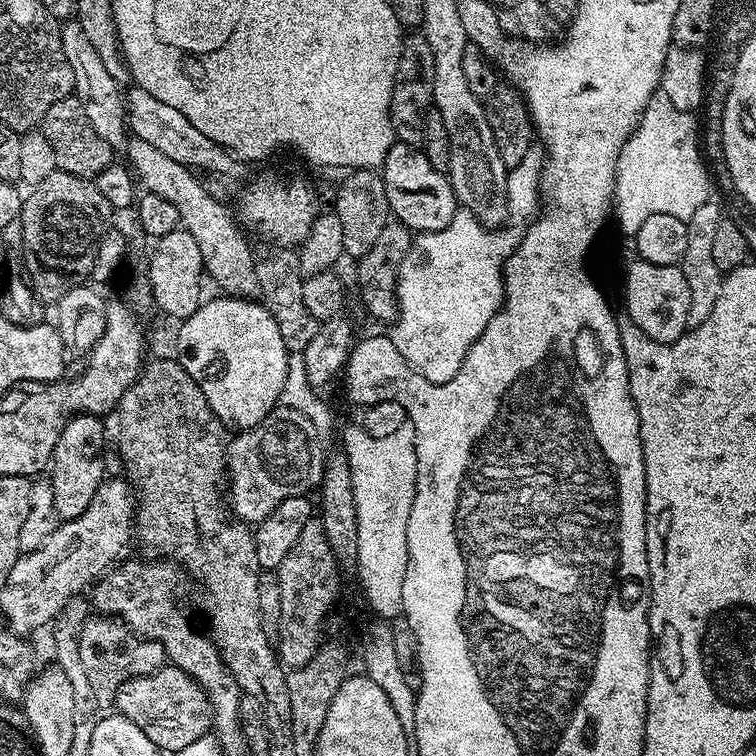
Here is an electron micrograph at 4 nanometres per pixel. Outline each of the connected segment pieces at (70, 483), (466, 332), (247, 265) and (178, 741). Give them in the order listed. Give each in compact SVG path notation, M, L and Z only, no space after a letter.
M77 414L71 416L58 438L58 446L54 446L52 463L50 465L50 483L54 490L54 510L59 514L61 521L73 520L90 506L98 486L106 478L104 472L104 423L105 421L99 416L86 416Z
M458 210L450 226L417 235L407 260L400 267L396 291L400 314L394 321L396 329L391 329L390 335L398 350L426 377L429 384L450 382L450 378L458 374L468 351L504 302L504 265L518 243L515 235L512 237L504 231L481 224L480 219L467 210Z
M132 138L126 145L127 152L127 163L134 171L134 176L142 185L143 191L158 195L159 198L164 198L177 207L180 215L179 227L185 228L193 236L194 242L198 242L198 250L202 250L207 279L209 281L212 279L225 296L256 300L261 295L260 279L256 273L257 261L252 260L252 248L247 240L249 237L241 230L237 217L230 211L229 205L227 208L222 201L215 200L193 169L174 162L157 147Z
M165 666L154 674L132 676L116 692L114 708L158 746L161 753L174 754L190 742L209 735L212 728L212 706L208 695L181 668Z

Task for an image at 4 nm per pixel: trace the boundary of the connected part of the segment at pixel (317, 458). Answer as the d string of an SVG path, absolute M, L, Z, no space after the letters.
M277 406L258 426L233 436L236 437L233 440L231 437L227 445L226 496L232 499L230 512L237 521L249 526L260 524L278 502L308 496L324 475L326 457L320 449L322 435L314 422L298 410Z

